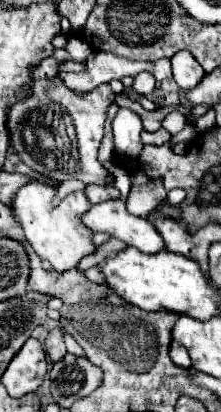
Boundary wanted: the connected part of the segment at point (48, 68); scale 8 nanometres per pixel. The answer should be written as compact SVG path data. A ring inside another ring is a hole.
M55 56L45 58L45 60L33 70L33 78L53 78L53 76L59 72L61 64L63 64L63 62L57 60Z

